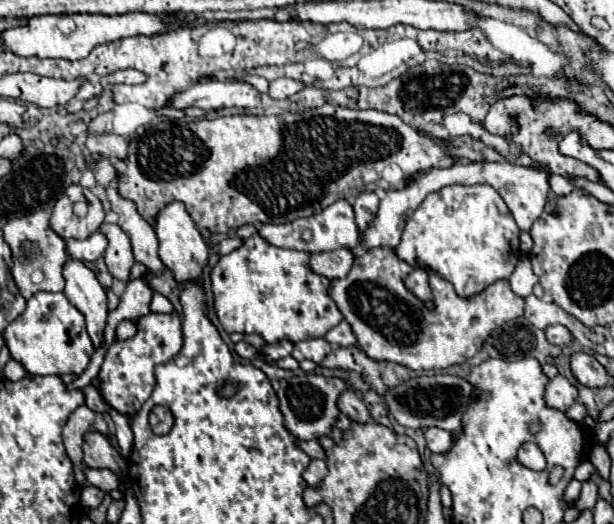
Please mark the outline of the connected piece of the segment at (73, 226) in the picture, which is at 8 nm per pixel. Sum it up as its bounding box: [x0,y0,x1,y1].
[50,185,104,239]

